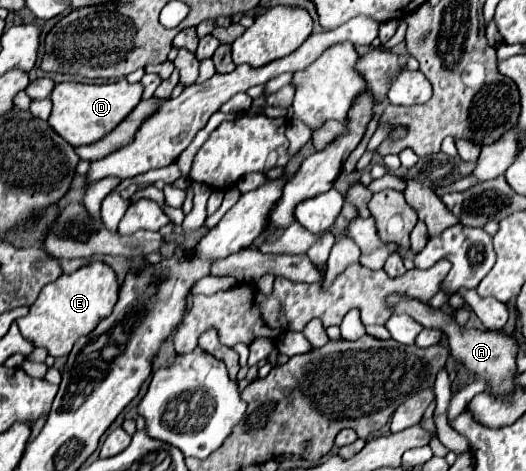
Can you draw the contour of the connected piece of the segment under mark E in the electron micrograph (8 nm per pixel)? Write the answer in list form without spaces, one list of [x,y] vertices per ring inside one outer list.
[[[93,261],[69,275],[63,273],[57,281],[49,283],[39,293],[29,313],[17,321],[17,325],[23,337],[31,339],[35,347],[45,347],[53,357],[69,355],[75,341],[91,333],[91,329],[95,329],[95,325],[99,325],[99,321],[113,311],[113,305],[117,303],[117,293],[119,279],[113,267],[103,261]]]

